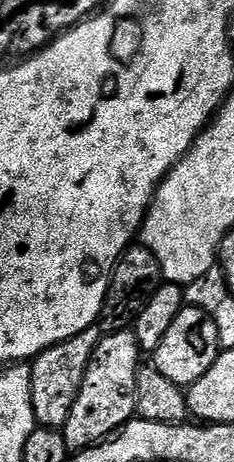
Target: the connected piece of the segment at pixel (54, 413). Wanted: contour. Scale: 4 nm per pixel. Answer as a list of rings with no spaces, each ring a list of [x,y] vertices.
[[[95,325],[79,332],[79,336],[71,336],[71,340],[63,340],[47,348],[38,358],[32,359],[31,404],[35,408],[38,426],[61,430],[67,424],[67,416],[71,416],[75,396],[79,396],[79,388],[83,388],[83,376],[87,372],[91,356],[102,337],[100,325]]]

